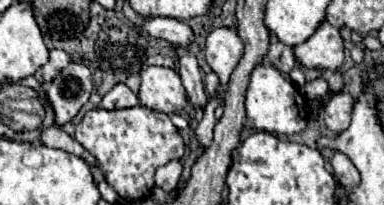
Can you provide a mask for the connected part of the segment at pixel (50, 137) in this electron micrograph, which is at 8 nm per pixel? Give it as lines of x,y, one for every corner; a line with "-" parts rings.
54,126
44,128
44,130
42,130
42,144
44,144
44,146
50,146
50,148
60,148
60,150
72,152
72,154
84,158
88,164
99,167
96,158
94,158
82,144
78,144
72,136
68,136
62,128
54,128

